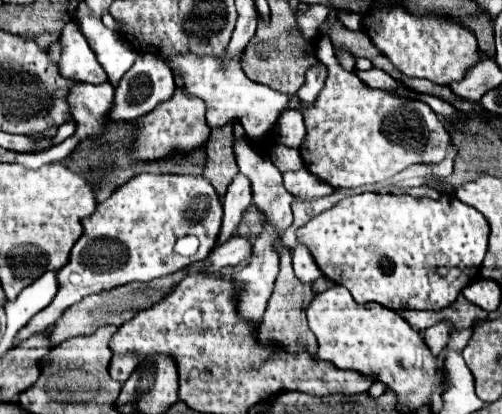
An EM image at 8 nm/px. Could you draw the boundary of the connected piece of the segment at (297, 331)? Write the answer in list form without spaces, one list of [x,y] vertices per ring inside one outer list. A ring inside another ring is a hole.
[[[285,247],[281,251],[281,267],[279,267],[279,275],[277,275],[277,281],[275,281],[275,289],[273,289],[273,295],[269,299],[269,305],[267,305],[267,311],[263,315],[263,321],[261,321],[261,329],[257,331],[257,335],[261,339],[273,339],[275,343],[283,345],[289,353],[295,353],[297,349],[303,349],[307,347],[309,353],[313,353],[313,357],[317,355],[317,339],[313,337],[309,325],[307,325],[307,317],[305,317],[305,311],[309,307],[309,303],[313,301],[315,293],[313,293],[313,287],[311,283],[301,283],[297,277],[295,277],[295,271],[293,271],[293,261],[291,261],[291,251]]]

